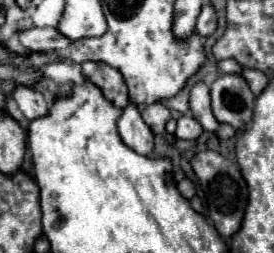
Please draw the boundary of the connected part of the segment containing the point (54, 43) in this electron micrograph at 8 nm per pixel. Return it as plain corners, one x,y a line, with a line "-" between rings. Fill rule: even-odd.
29,28
19,34
19,42
29,50
29,52
55,52
55,50
65,50
71,40
65,38
57,28

